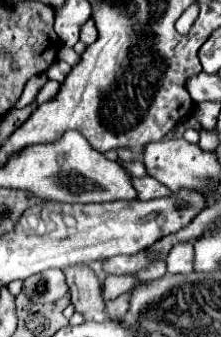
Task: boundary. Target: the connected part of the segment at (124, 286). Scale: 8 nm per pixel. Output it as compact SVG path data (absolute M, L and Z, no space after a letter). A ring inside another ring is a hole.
M107 275L103 281L103 299L105 301L113 301L119 295L131 293L137 285L143 285L145 281L139 281L135 277L119 277L119 275Z

